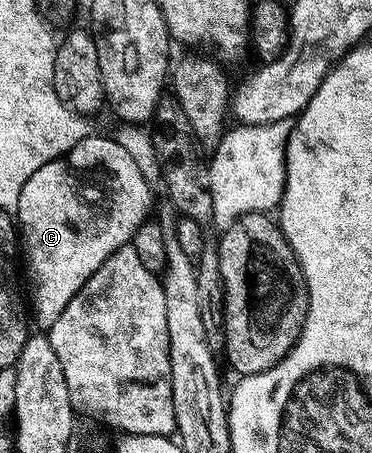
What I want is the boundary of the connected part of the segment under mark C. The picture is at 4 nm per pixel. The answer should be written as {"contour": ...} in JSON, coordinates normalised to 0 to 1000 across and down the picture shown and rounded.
{"contour":[[[261,298],[231,302],[215,316],[204,316],[204,325],[194,325],[194,333],[183,333],[169,347],[118,360],[118,369],[108,369],[108,377],[97,377],[97,386],[86,386],[86,395],[75,395],[75,404],[65,404],[65,422],[54,422],[43,497],[54,508],[54,545],[59,536],[59,558],[70,565],[70,611],[81,618],[75,673],[86,684],[89,715],[94,709],[113,724],[105,728],[134,728],[140,713],[151,713],[151,704],[161,704],[161,687],[172,687],[172,678],[183,678],[183,669],[194,669],[194,660],[210,649],[215,634],[226,634],[226,625],[237,625],[237,616],[274,587],[280,572],[290,572],[323,545],[358,534],[360,514],[374,497],[406,477],[417,453],[414,426],[403,419],[403,408],[392,402],[392,391],[382,384],[382,373],[371,366],[368,351],[323,313],[304,311],[296,302],[261,302]]]}

